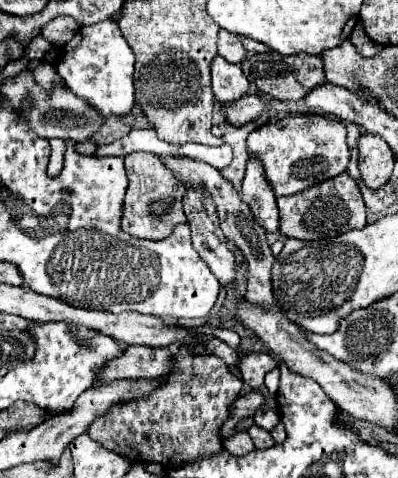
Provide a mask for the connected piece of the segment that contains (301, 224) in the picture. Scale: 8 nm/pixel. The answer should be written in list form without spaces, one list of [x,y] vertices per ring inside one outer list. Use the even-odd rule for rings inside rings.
[[[339,174],[337,178],[329,178],[329,182],[321,182],[301,194],[277,198],[279,206],[279,232],[287,238],[297,240],[321,240],[321,238],[337,238],[353,228],[363,228],[367,224],[367,208],[363,196],[359,192],[357,182],[349,174]]]

